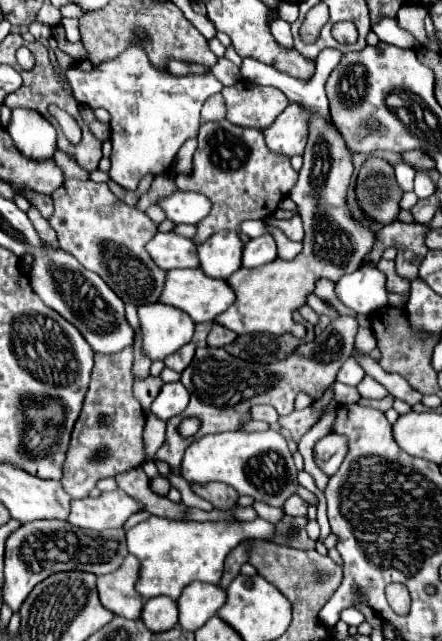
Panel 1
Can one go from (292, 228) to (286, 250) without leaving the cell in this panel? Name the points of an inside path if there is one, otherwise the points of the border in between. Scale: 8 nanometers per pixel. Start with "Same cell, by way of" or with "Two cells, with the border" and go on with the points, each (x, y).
Two cells, with the border (271, 226), (274, 226), (275, 228), (282, 230), (283, 234), (285, 234), (285, 236), (287, 236), (289, 240), (298, 243), (302, 242)

